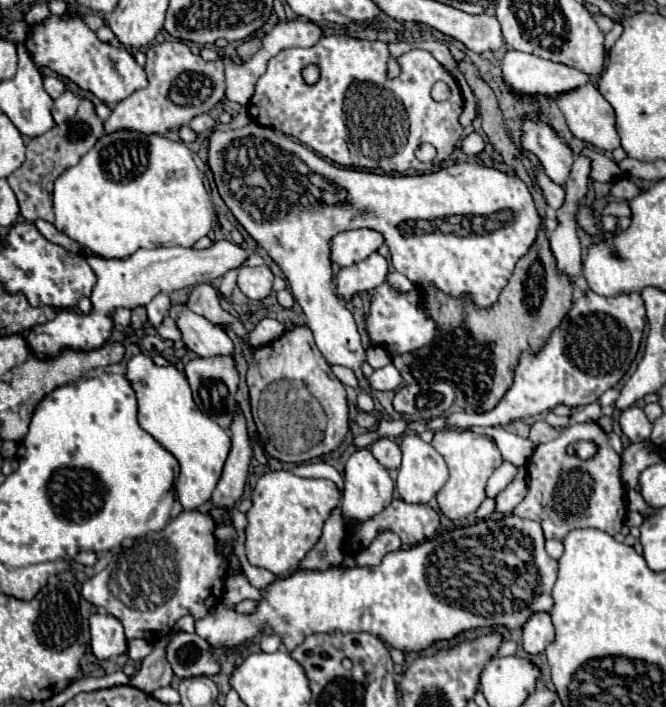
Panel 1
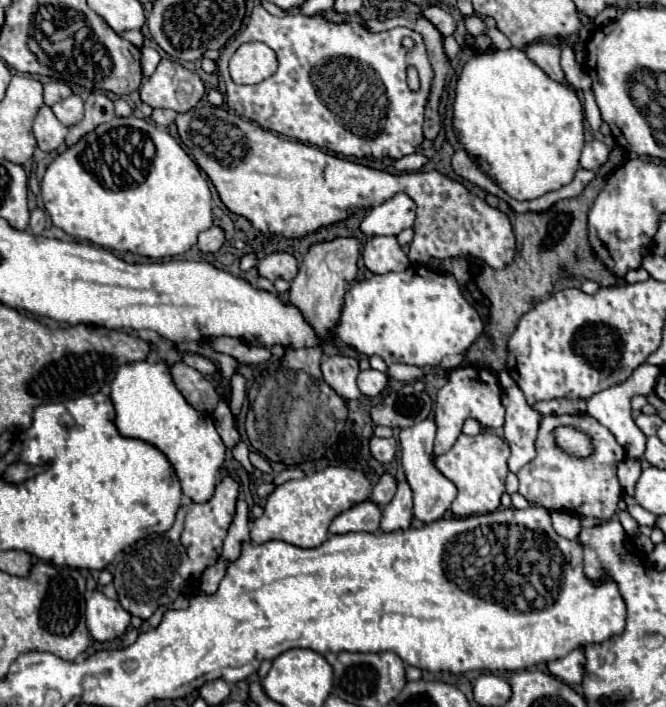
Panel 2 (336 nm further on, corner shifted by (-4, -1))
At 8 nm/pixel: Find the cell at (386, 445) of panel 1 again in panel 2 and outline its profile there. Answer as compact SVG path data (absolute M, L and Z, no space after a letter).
M383 473L383 475L379 477L379 481L373 485L371 499L373 499L375 503L379 503L381 507L385 507L385 505L393 499L395 489L397 489L397 481L395 481L395 477L393 477L391 473Z

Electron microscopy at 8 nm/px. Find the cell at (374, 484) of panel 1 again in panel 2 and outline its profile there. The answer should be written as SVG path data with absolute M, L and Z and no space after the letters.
M367 499L351 509L339 513L329 527L329 533L349 533L349 531L365 531L365 533L377 533L379 531L379 521L381 521L381 507L375 505L375 501Z

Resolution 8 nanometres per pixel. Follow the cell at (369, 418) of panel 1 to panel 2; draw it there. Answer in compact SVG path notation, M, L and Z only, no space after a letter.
M371 437L369 441L369 449L371 449L371 455L379 461L379 463L389 463L393 461L395 457L395 451L397 451L397 441L393 437L389 439L383 439L383 437Z

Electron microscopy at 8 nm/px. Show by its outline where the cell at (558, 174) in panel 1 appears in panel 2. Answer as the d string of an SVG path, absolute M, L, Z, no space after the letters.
M493 49L465 63L455 89L453 127L479 167L519 201L561 189L579 169L581 101L571 87L549 79L521 49Z

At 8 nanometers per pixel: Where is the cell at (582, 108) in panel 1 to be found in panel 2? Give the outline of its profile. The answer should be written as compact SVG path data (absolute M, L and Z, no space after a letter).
M529 43L525 47L527 57L537 63L553 81L569 85L569 81L565 79L565 73L559 65L559 53L561 53L561 45L549 45L549 43Z

